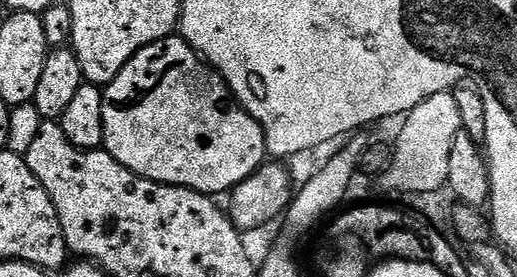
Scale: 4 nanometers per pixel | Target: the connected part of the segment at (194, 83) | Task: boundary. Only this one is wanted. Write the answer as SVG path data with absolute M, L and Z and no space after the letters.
M179 34L166 36L163 40L145 46L123 67L121 74L117 74L117 78L113 78L113 82L103 88L103 125L105 126L103 148L113 159L121 162L121 166L145 177L146 180L152 180L158 184L172 184L178 188L191 188L194 192L201 192L212 198L218 197L218 192L230 193L238 184L248 180L258 168L263 167L269 156L261 126L241 107L222 74L216 72L199 53L194 52Z

